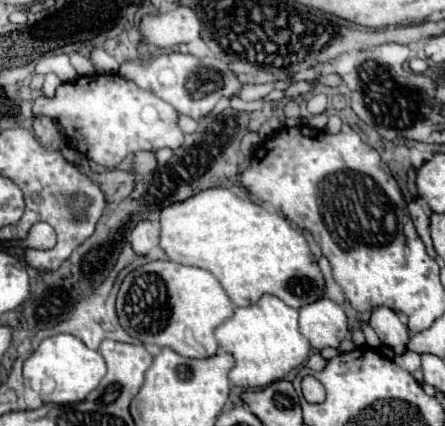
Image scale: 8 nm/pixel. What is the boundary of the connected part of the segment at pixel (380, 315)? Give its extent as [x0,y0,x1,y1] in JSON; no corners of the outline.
[369,308,409,356]

